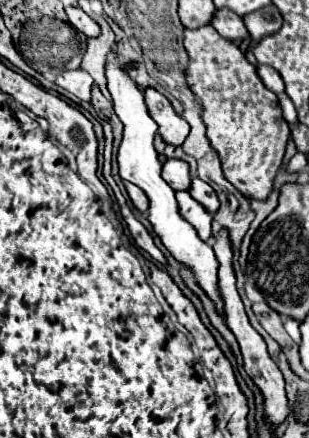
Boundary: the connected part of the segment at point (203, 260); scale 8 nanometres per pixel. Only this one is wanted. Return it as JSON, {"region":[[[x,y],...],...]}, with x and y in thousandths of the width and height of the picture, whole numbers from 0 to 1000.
{"region":[[[359,116],[353,130],[346,130],[346,199],[353,199],[353,212],[366,221],[372,258],[379,258],[379,267],[398,281],[398,317],[392,317],[385,349],[379,349],[379,372],[385,372],[385,400],[392,400],[392,409],[424,413],[450,432],[463,432],[463,441],[482,454],[476,500],[495,514],[502,537],[521,546],[528,564],[553,578],[553,587],[566,587],[566,596],[579,596],[586,605],[599,605],[599,610],[612,610],[625,619],[638,651],[670,669],[670,678],[696,696],[696,710],[728,728],[722,683],[715,683],[709,642],[702,642],[702,610],[709,610],[709,600],[702,600],[702,587],[689,578],[689,564],[676,564],[663,550],[650,550],[644,537],[638,537],[638,527],[579,491],[573,459],[566,459],[566,436],[521,409],[521,372],[515,372],[508,345],[495,336],[495,313],[508,304],[508,281],[482,267],[463,212],[417,180],[417,171],[398,162],[392,130],[379,130],[372,116]]]}

